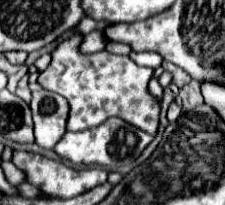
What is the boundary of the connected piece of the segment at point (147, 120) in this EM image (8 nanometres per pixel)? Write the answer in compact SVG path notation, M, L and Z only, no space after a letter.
M73 33L69 39L57 43L57 47L51 51L49 67L39 75L39 83L45 89L55 91L69 101L71 113L67 131L85 131L101 125L109 117L121 117L145 133L155 135L159 127L159 101L147 93L147 83L153 69L135 65L127 55L107 51L85 55L79 51L81 41L83 35Z

